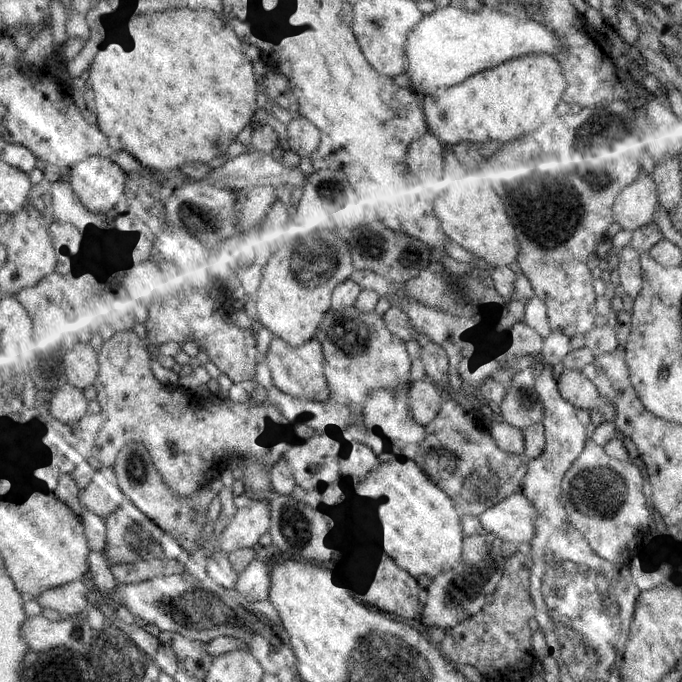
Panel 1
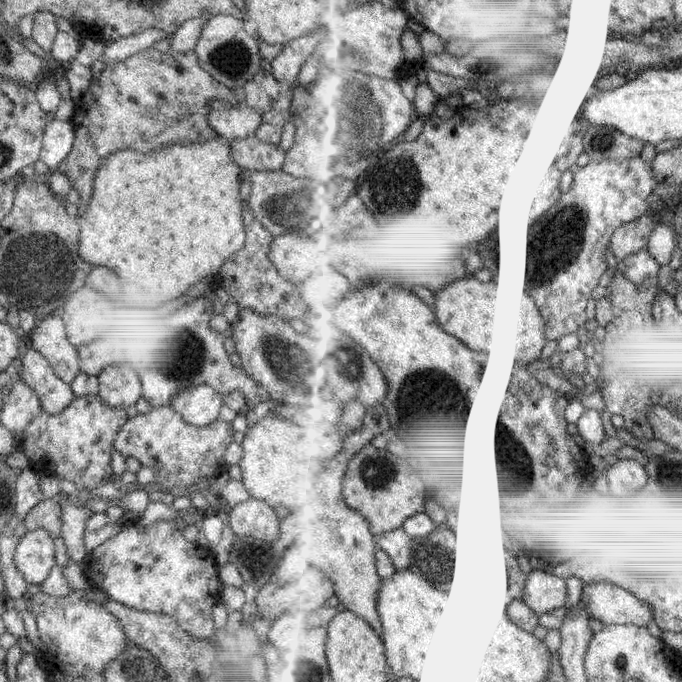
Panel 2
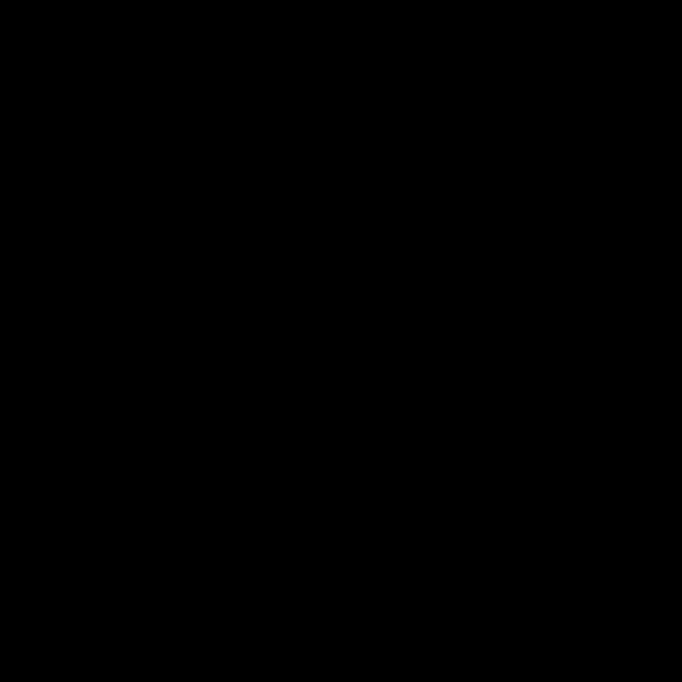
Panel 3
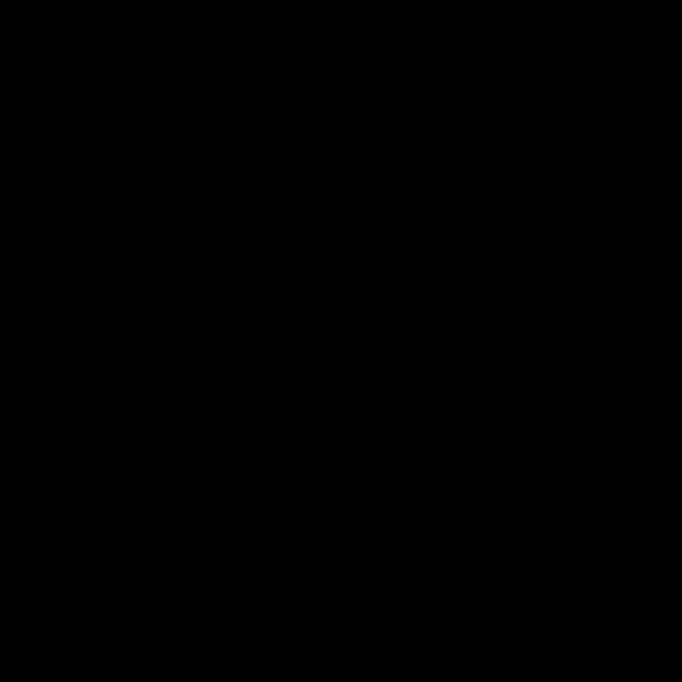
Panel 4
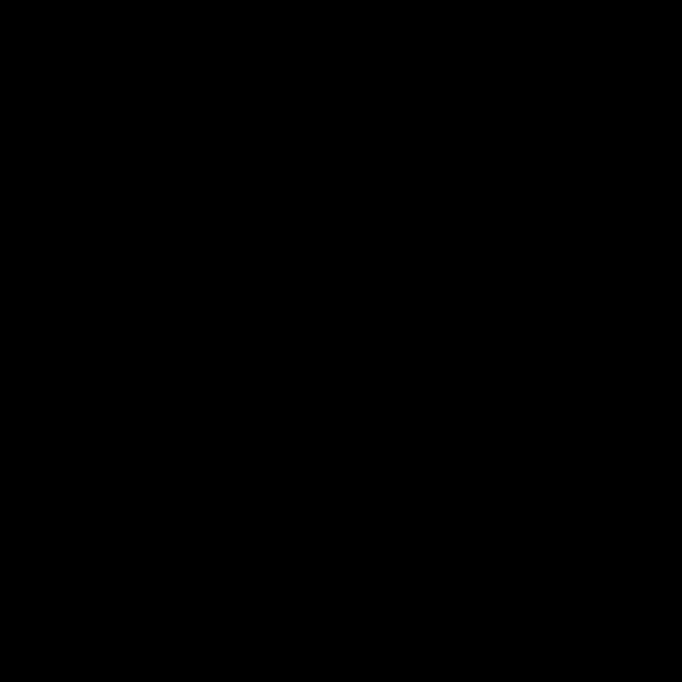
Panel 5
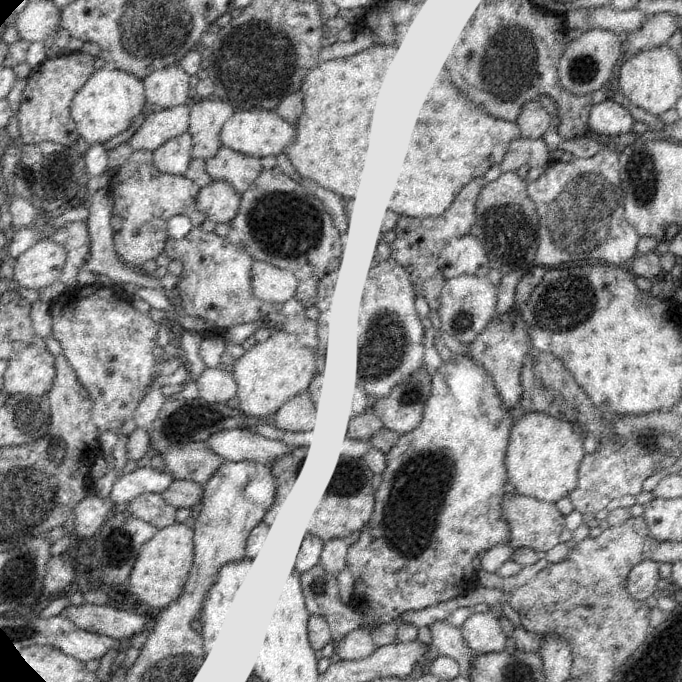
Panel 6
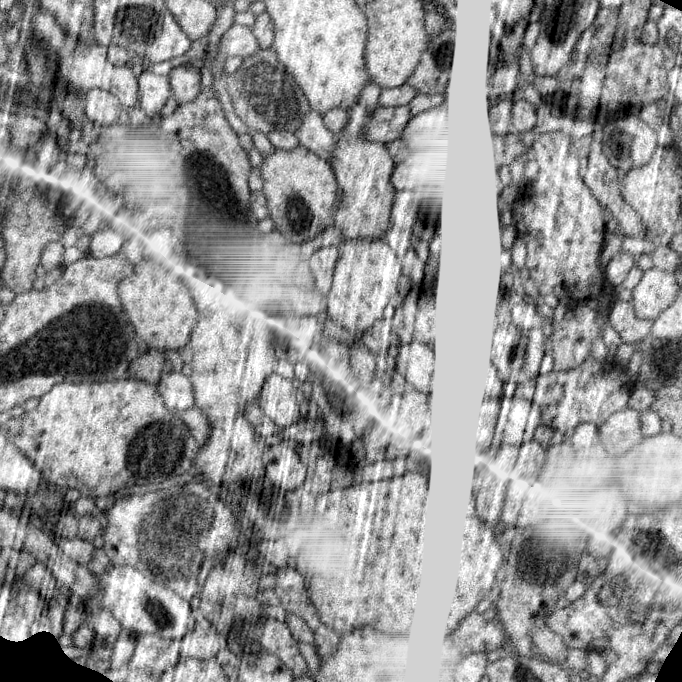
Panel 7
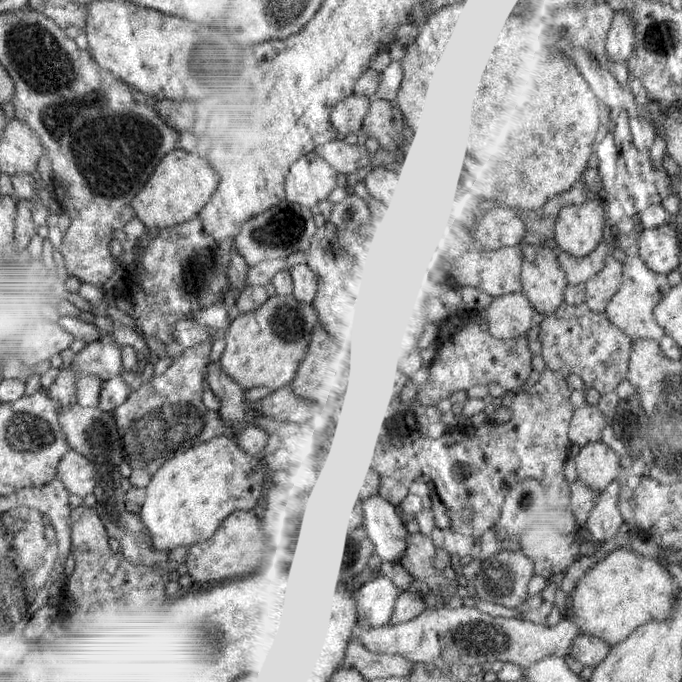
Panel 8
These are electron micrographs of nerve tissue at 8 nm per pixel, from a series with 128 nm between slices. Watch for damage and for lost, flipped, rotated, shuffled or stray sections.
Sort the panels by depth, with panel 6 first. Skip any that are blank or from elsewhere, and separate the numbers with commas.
6, 2, 7, 8, 1

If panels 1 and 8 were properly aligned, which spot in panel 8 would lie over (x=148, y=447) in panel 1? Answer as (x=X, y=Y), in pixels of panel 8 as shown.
(x=510, y=486)

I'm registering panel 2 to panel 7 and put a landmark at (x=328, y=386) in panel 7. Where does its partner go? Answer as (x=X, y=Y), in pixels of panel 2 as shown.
(x=276, y=338)

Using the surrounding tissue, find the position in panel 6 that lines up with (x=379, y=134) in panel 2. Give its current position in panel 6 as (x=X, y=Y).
(x=598, y=248)

